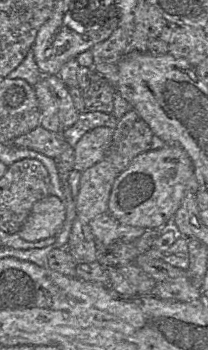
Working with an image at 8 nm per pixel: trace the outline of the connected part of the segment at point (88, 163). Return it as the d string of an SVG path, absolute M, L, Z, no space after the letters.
M105 126L85 133L73 147L73 170L83 172L106 157L114 129Z

